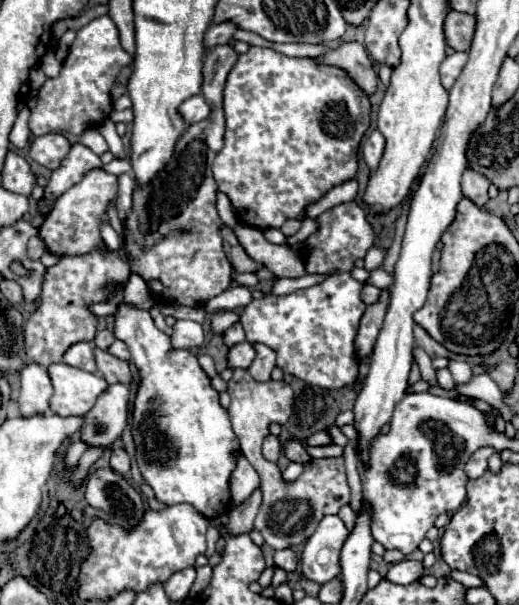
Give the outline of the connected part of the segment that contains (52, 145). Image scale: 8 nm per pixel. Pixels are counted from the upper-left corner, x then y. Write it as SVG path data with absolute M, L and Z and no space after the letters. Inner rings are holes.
M49 133L43 137L35 137L31 143L31 157L37 163L45 163L47 169L57 169L63 161L63 155L69 151L69 141L59 133Z

